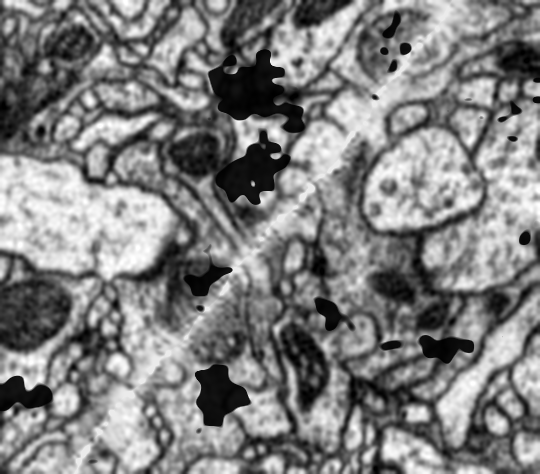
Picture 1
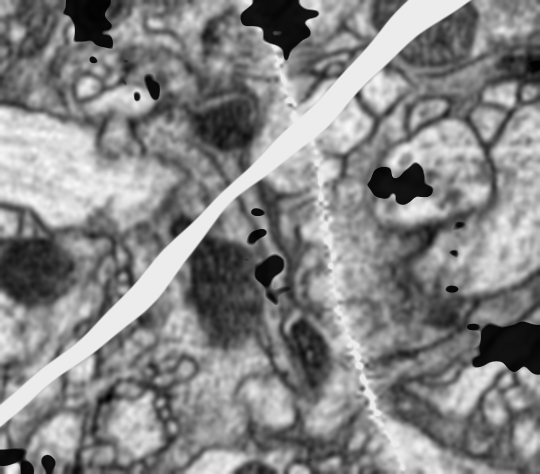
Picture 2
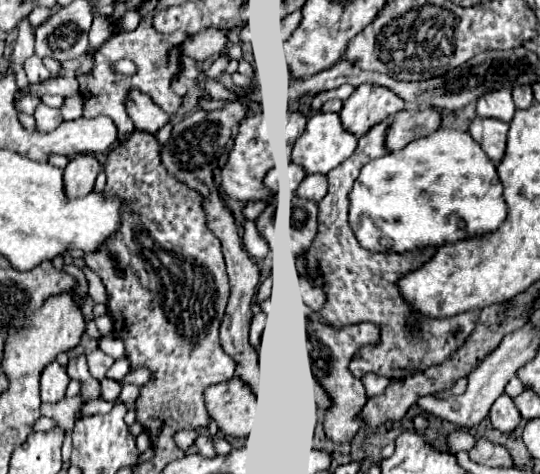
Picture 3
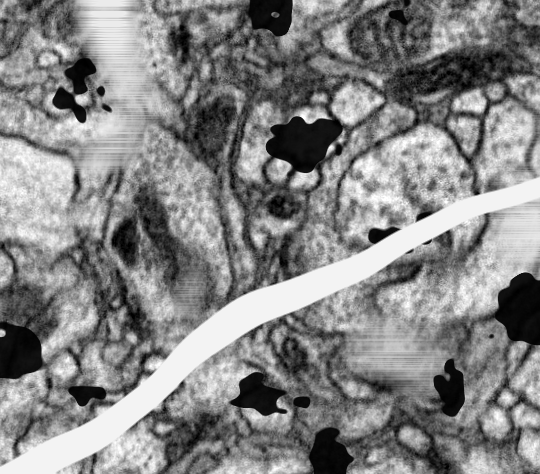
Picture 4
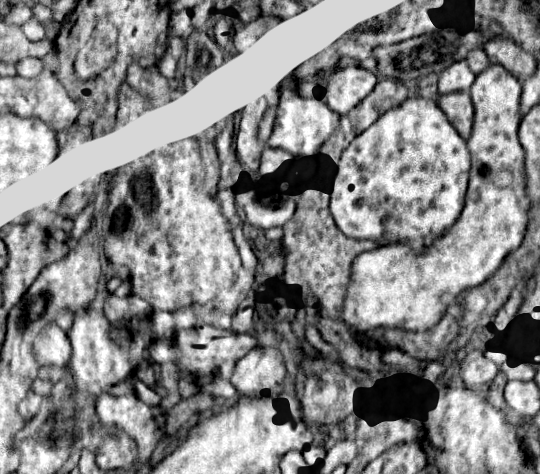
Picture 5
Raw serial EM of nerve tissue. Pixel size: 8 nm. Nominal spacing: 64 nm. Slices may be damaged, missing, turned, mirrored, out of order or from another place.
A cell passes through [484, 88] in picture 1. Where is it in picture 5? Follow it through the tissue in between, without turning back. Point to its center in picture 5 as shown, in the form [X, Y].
[457, 79]

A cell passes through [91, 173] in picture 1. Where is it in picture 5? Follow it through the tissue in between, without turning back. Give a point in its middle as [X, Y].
[85, 187]

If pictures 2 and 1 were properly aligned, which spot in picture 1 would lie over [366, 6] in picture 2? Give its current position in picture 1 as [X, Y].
[347, 46]

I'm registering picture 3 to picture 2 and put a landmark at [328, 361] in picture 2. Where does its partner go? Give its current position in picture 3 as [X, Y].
[340, 369]

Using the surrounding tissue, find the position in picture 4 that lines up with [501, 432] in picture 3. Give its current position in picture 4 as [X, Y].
[495, 446]

